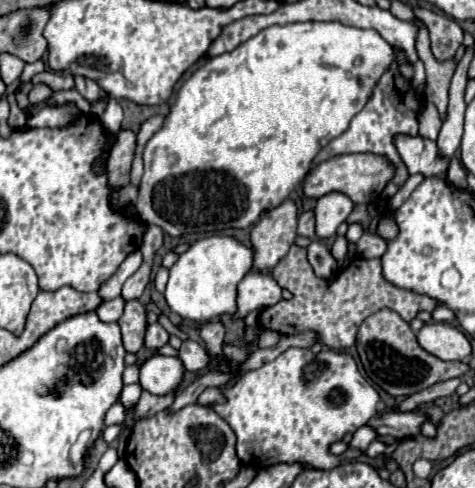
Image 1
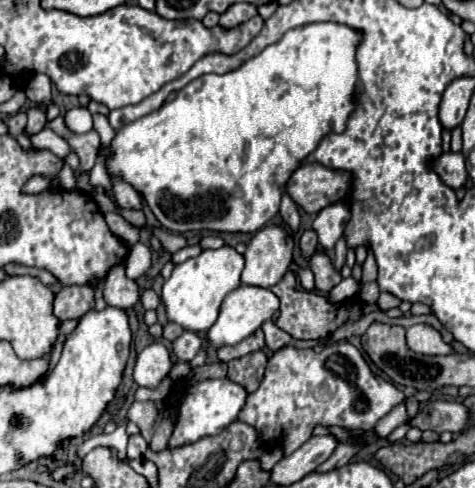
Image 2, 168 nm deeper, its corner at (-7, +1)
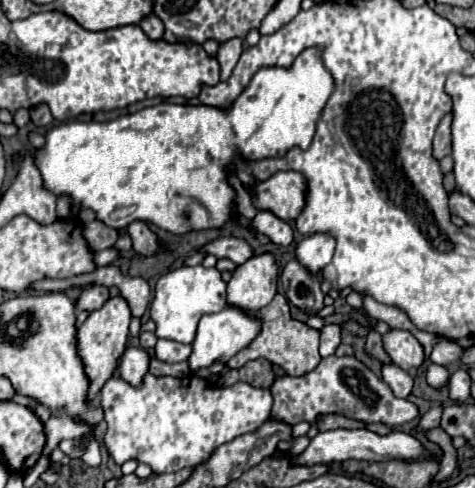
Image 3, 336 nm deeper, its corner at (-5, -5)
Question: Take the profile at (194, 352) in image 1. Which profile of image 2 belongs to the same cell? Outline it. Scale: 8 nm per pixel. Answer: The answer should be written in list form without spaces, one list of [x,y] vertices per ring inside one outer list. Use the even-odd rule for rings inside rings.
[[[185,332],[183,336],[179,336],[175,342],[173,342],[173,350],[177,354],[179,360],[183,362],[189,362],[197,356],[197,352],[201,350],[201,340],[193,334],[193,332]]]

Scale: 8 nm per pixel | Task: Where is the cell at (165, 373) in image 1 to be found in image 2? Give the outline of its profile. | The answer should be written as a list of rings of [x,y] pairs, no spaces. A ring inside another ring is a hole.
[[[155,342],[137,356],[133,378],[139,386],[157,388],[169,376],[173,366],[175,362],[171,358],[171,352],[161,342]]]

